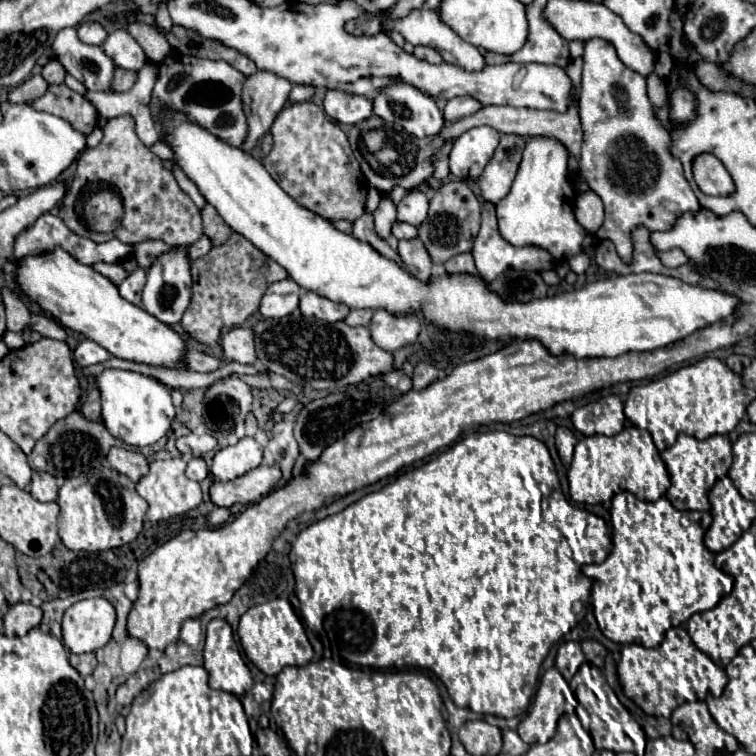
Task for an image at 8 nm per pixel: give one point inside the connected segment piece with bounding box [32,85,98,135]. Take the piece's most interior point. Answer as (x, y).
(59, 100)

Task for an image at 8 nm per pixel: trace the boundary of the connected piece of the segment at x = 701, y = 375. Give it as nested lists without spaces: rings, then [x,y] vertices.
[[[706,357],[694,365],[682,367],[662,379],[630,389],[624,401],[624,415],[642,429],[652,433],[658,451],[674,445],[678,433],[706,439],[712,435],[728,435],[743,418],[748,405],[742,379],[720,359]]]

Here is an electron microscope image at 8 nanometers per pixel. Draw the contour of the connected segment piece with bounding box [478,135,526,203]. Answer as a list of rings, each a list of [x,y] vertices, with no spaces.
[[[502,135],[492,161],[486,165],[478,181],[484,201],[498,203],[508,193],[516,177],[524,145],[526,141],[520,135]]]

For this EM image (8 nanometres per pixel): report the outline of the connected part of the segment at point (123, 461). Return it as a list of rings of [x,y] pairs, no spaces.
[[[112,447],[108,453],[108,463],[112,465],[112,469],[116,469],[118,473],[124,473],[126,477],[130,477],[134,483],[148,473],[148,461],[142,453],[138,451],[128,451],[122,447]]]

